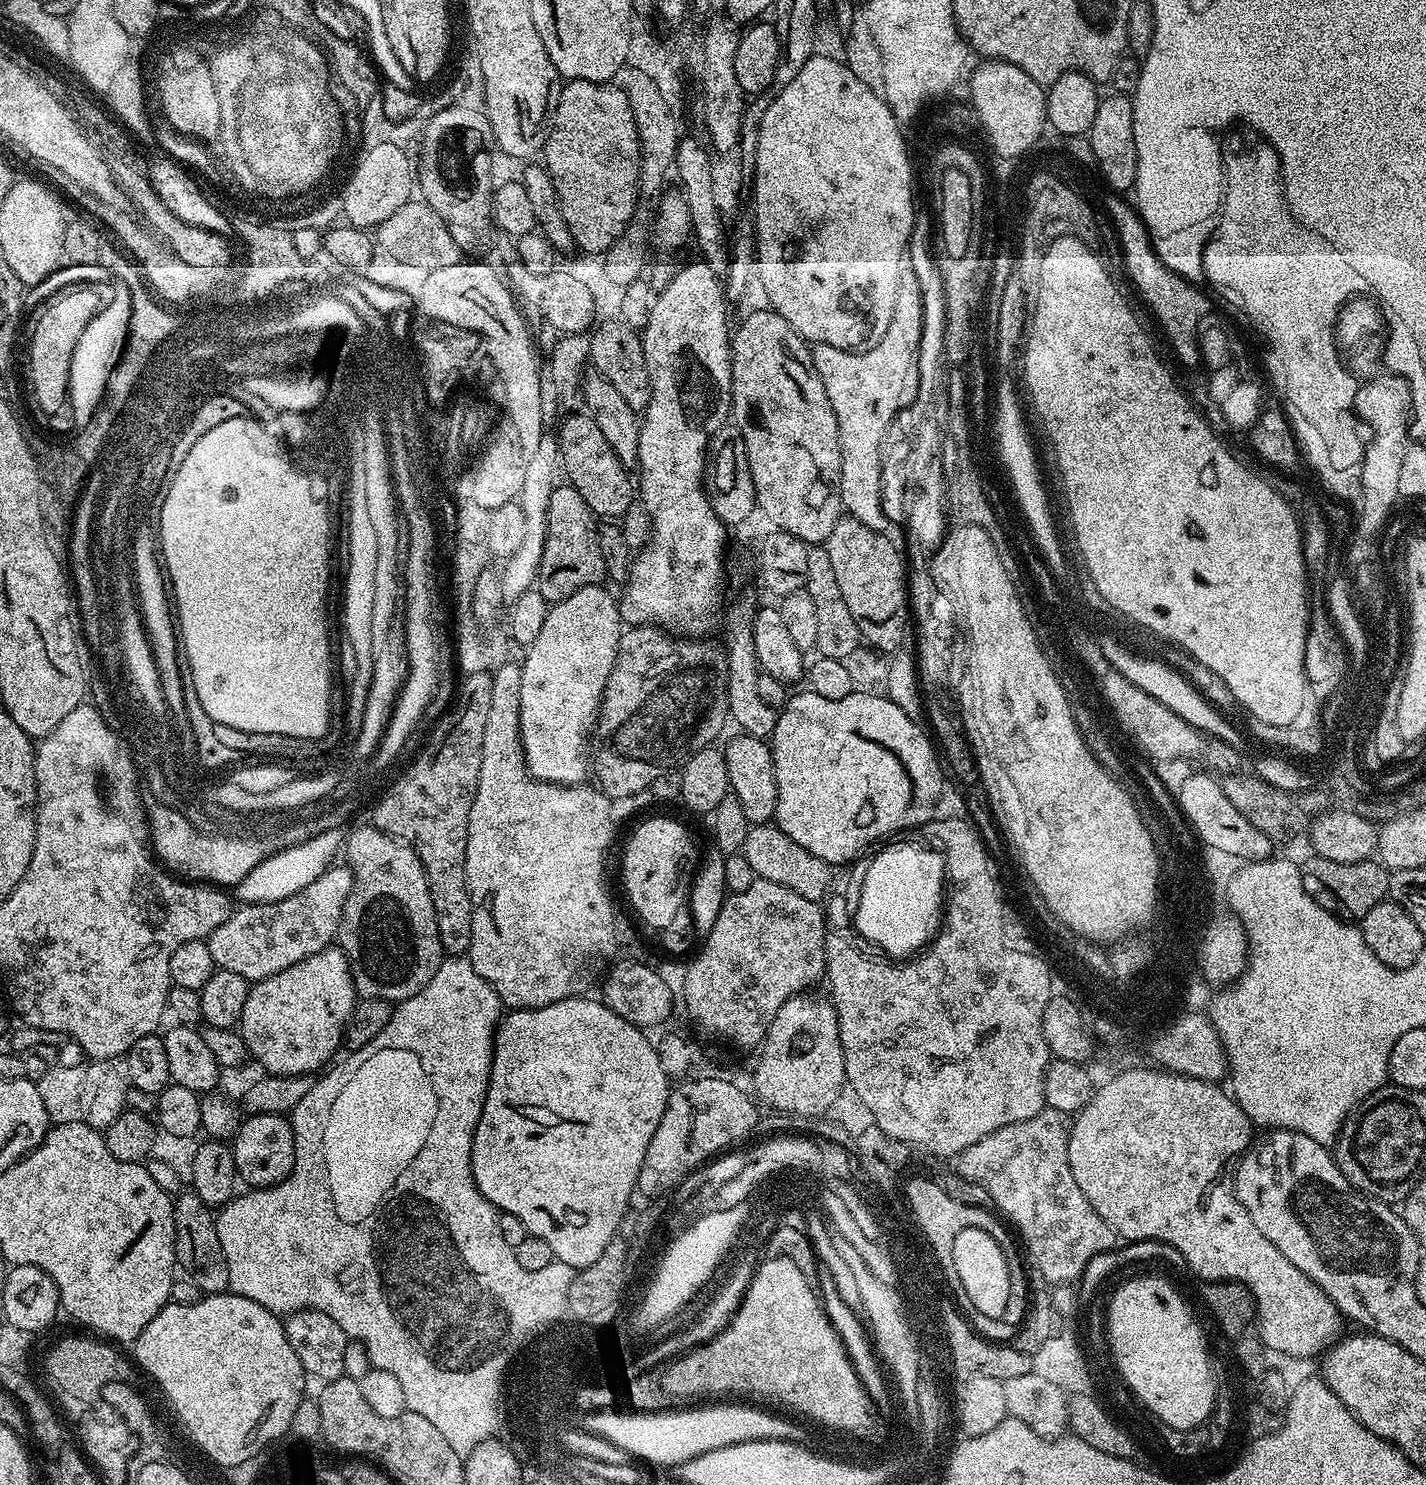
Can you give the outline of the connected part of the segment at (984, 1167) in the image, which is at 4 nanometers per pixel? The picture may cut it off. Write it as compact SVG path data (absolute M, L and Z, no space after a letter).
M1046 1106L1026 1122L1014 1122L986 1134L986 1138L966 1146L954 1160L961 1178L977 1184L1020 1231L1019 1239L1030 1264L1039 1264L1044 1276L1056 1280L1058 1268L1062 1274L1082 1275L1095 1255L1109 1252L1118 1244L1116 1233L1090 1206L1082 1186L1074 1182L1068 1157L1071 1129L1069 1113Z

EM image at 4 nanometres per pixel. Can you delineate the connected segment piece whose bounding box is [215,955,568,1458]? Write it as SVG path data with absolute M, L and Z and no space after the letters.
M449 955L437 966L434 978L430 978L418 994L399 1001L393 1007L386 1030L382 1030L374 1042L366 1042L366 1046L357 1052L348 1052L341 1064L333 1063L319 1077L321 1080L317 1079L306 1096L294 1106L290 1113L294 1134L294 1166L290 1175L271 1188L248 1190L244 1196L244 1212L220 1210L215 1213L218 1242L222 1242L222 1254L226 1254L231 1291L277 1314L291 1314L302 1308L330 1314L348 1337L364 1343L368 1360L374 1367L389 1372L396 1379L404 1395L403 1407L429 1420L462 1458L472 1453L474 1446L494 1437L492 1424L496 1424L496 1380L500 1380L500 1368L504 1368L508 1352L524 1340L524 1332L532 1332L542 1316L552 1316L552 1306L560 1298L560 1280L568 1280L568 1276L520 1276L520 1296L510 1296L512 1248L506 1246L502 1233L498 1231L500 1212L474 1182L474 1130L482 1118L482 1106L486 1102L492 1069L492 1042L501 1019L502 1005L490 982L474 970L467 955Z

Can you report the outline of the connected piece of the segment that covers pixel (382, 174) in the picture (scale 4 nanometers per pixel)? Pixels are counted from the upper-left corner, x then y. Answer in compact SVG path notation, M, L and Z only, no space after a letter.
M376 144L356 164L348 186L344 190L342 203L347 217L354 222L354 228L375 229L394 210L406 206L414 196L414 164L396 144Z

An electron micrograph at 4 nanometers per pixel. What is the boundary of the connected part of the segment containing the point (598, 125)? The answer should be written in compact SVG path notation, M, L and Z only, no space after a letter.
M585 80L567 81L559 89L558 99L550 112L550 127L542 149L542 163L554 182L554 190L558 190L556 201L560 204L562 218L566 218L573 245L584 252L605 253L626 230L631 215L638 211L636 203L642 200L640 143L627 91L621 85L619 88L616 82L599 84Z

